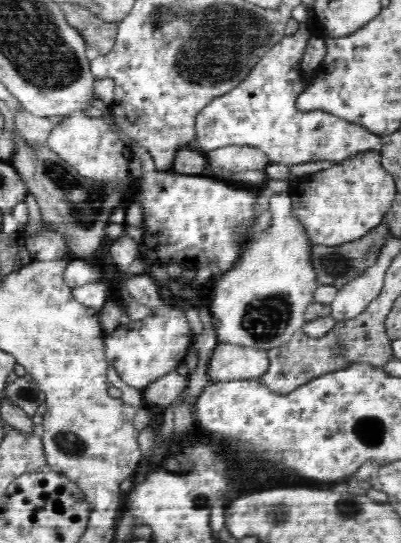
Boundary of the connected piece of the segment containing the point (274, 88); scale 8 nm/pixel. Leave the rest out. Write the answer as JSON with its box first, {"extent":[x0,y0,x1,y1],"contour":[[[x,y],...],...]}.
{"extent":[187,22,380,167],"contour":[[[299,22],[299,24],[299,29],[274,45],[237,87],[234,87],[228,94],[209,102],[209,105],[206,105],[196,115],[195,139],[187,143],[190,144],[190,147],[205,154],[228,145],[250,145],[258,147],[268,157],[270,164],[283,164],[288,167],[321,160],[341,162],[355,154],[371,150],[380,151],[380,135],[369,131],[360,124],[341,119],[329,111],[299,111],[296,99],[309,86],[302,74],[301,60],[307,42],[313,34],[308,23]]]}

